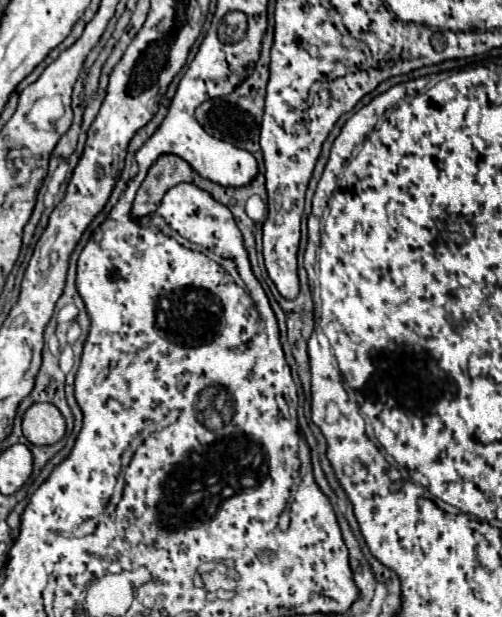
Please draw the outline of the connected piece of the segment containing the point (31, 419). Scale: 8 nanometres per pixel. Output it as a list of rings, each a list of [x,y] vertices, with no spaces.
[[[34,403],[22,417],[22,433],[32,445],[52,445],[66,431],[64,417],[52,403]]]

